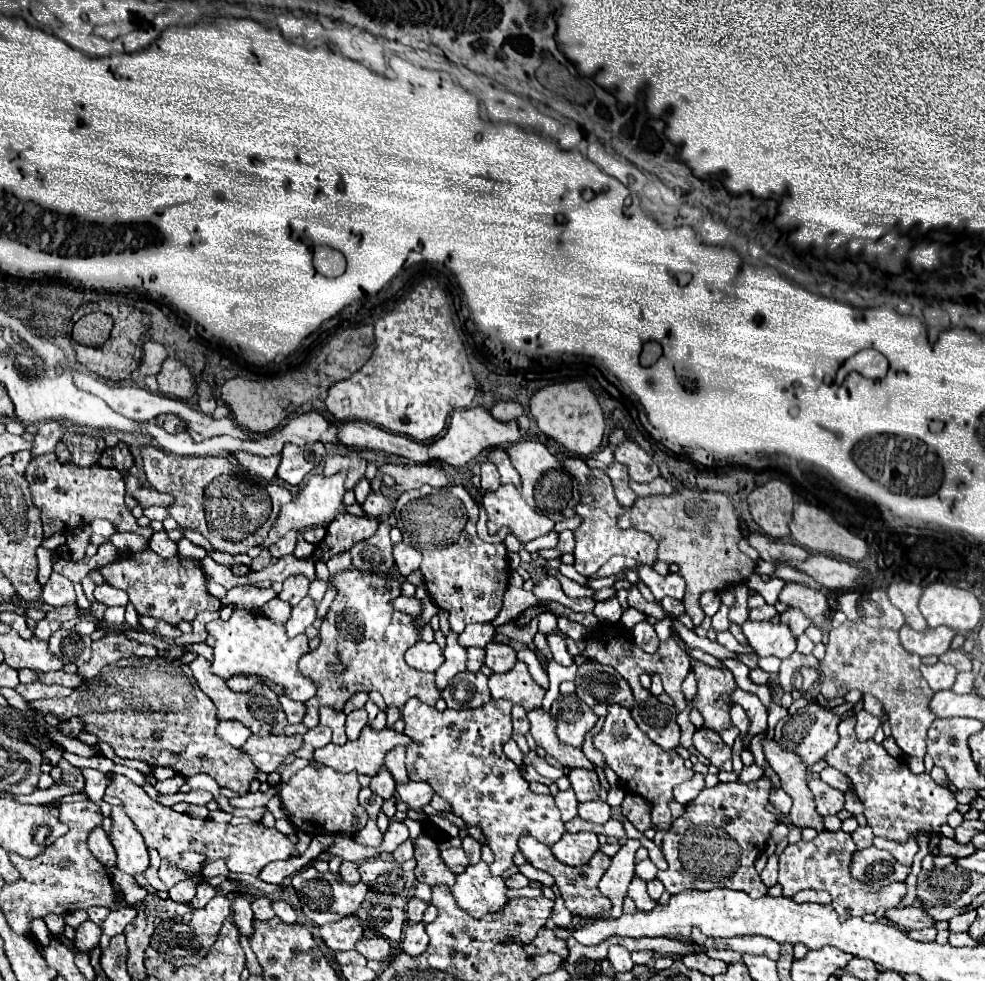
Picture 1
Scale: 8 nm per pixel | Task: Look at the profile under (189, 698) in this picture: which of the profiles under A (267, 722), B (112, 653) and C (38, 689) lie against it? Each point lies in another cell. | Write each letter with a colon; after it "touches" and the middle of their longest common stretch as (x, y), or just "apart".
A: touches (203, 692)
B: touches (120, 659)
C: touches (53, 698)

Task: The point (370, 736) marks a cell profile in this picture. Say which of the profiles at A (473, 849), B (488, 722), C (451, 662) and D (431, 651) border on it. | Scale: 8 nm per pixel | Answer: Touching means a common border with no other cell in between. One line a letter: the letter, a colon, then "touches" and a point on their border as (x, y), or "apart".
A: apart
B: touches (409, 738)
C: apart
D: apart

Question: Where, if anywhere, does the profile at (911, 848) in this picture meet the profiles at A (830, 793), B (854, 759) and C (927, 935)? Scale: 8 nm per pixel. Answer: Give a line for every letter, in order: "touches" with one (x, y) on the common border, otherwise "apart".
A: apart
B: touches (894, 839)
C: apart

